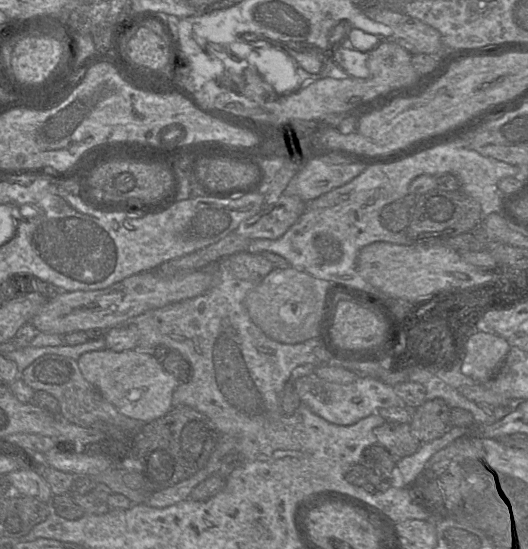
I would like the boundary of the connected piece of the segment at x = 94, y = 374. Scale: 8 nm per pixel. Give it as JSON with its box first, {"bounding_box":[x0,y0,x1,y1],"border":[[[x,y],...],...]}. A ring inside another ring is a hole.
{"bounding_box":[77,349,181,423],"border":[[[154,349],[91,351],[82,354],[77,363],[84,379],[118,412],[132,419],[149,423],[165,416],[174,407],[173,393],[181,382],[154,356]]]}

